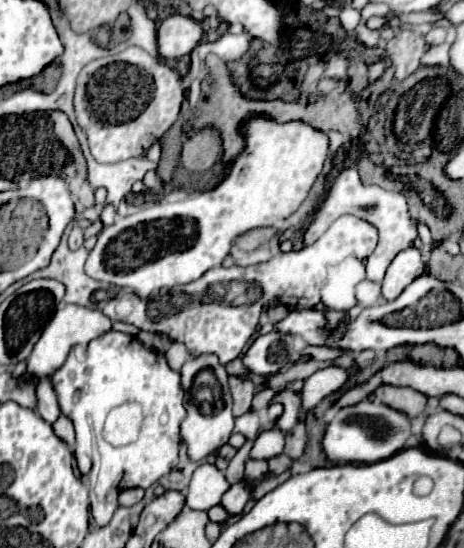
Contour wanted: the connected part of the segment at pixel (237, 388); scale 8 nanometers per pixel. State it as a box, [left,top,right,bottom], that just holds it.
[229,377,255,417]

